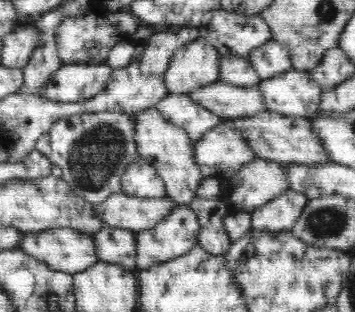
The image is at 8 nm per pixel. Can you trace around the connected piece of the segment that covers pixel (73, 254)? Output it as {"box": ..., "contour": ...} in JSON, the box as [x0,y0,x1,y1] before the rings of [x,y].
{"box":[19,229,100,273],"contour":[[[50,229],[41,233],[27,233],[19,242],[19,249],[45,262],[53,270],[80,273],[100,260],[95,253],[93,238],[72,229]]]}

